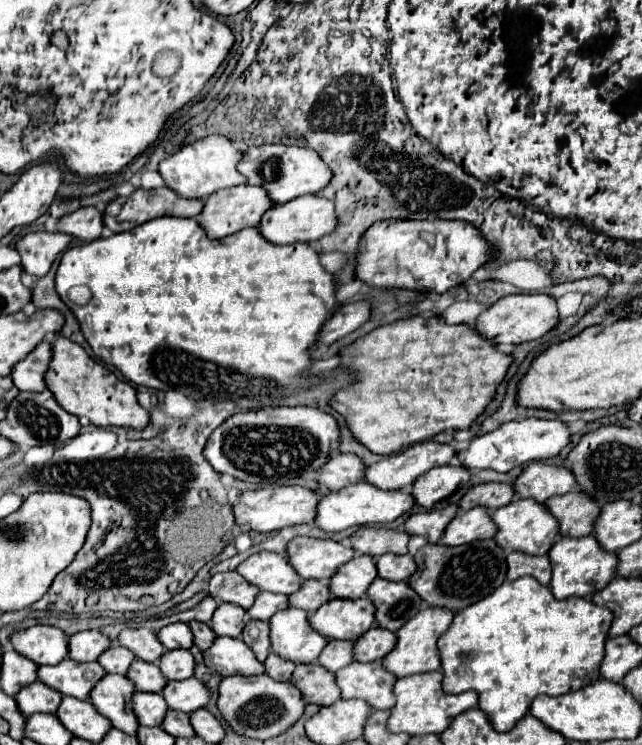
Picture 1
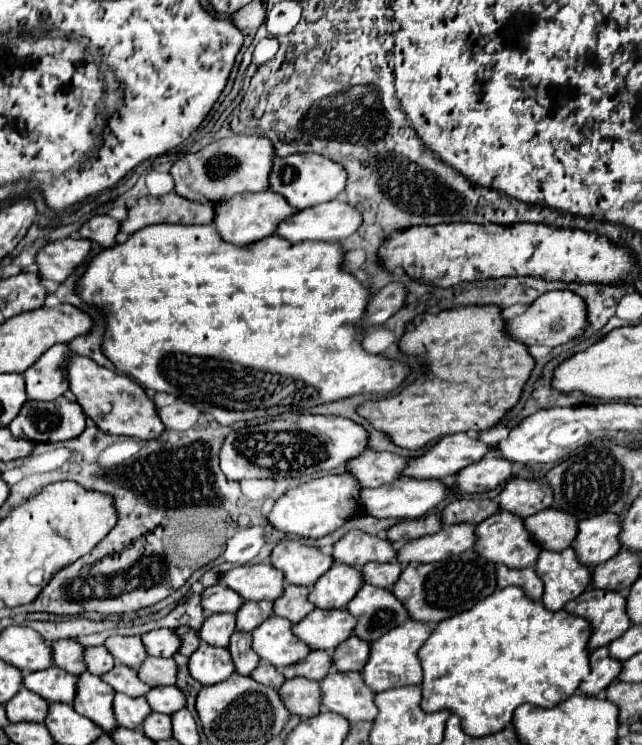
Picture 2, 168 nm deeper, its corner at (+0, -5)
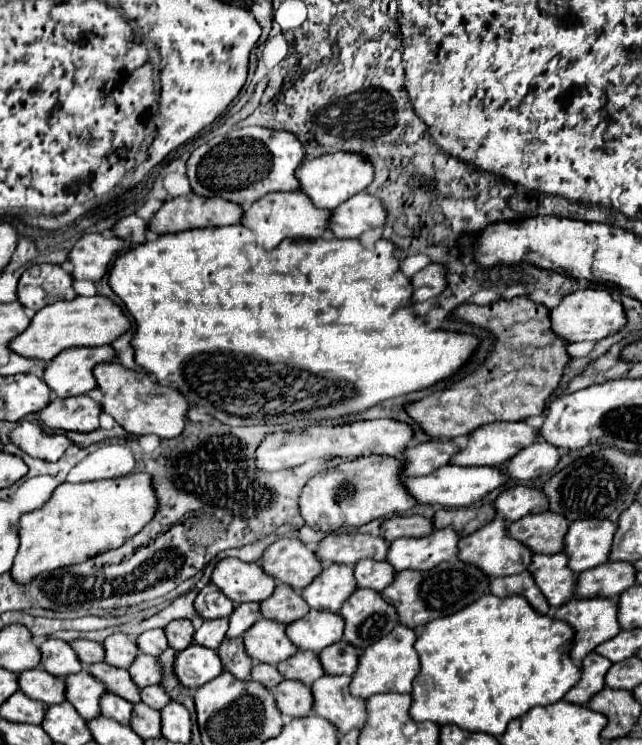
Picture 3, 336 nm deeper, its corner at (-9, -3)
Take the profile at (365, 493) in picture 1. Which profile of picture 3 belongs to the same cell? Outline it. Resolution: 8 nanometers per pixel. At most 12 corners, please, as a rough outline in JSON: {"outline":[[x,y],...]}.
{"outline":[[446,465],[404,485],[418,503],[468,507],[508,483],[502,467]]}

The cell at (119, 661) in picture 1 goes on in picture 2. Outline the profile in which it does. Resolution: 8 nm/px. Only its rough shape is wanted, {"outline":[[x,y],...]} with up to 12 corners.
{"outline":[[89,647],[85,663],[93,675],[105,675],[115,659],[105,647]]}

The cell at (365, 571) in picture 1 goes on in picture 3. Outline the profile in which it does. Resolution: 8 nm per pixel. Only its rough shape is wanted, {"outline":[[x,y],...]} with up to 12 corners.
{"outline":[[328,565],[302,597],[336,613],[354,589],[354,567]]}

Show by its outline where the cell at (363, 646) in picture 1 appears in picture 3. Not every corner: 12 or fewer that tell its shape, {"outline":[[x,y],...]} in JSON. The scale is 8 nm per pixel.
{"outline":[[336,641],[318,653],[326,675],[354,675],[358,649]]}

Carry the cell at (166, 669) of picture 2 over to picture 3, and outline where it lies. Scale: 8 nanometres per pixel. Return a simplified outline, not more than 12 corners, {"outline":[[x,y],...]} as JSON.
{"outline":[[138,655],[128,673],[142,689],[160,683],[158,659]]}

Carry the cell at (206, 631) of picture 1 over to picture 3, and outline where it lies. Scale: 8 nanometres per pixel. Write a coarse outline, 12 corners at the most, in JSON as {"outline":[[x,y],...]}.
{"outline":[[188,619],[164,627],[168,645],[182,651],[192,643],[194,627]]}

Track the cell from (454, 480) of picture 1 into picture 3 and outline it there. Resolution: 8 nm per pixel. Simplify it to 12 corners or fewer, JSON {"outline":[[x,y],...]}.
{"outline":[[536,441],[512,457],[512,479],[536,479],[560,461],[560,449]]}

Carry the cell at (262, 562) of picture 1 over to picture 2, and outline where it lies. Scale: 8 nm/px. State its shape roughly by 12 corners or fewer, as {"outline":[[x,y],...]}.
{"outline":[[271,563],[243,565],[221,581],[245,601],[275,601],[285,577]]}

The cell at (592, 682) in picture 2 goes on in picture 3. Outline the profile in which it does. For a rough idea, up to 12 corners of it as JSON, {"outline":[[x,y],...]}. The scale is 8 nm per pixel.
{"outline":[[590,653],[564,701],[586,705],[604,687],[610,661]]}

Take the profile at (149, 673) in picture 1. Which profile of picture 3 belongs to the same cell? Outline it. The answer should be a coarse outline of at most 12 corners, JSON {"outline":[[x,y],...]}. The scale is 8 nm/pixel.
{"outline":[[108,663],[84,667],[88,673],[130,703],[138,703],[138,687],[126,669]]}

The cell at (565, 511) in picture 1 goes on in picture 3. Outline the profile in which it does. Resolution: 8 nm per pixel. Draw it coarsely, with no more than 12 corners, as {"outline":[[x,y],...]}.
{"outline":[[550,511],[508,525],[532,553],[560,553],[568,521]]}

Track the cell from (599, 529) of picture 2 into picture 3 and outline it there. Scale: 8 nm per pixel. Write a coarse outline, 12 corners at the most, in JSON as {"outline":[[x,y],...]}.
{"outline":[[608,519],[570,523],[564,537],[576,573],[606,561],[616,525]]}

